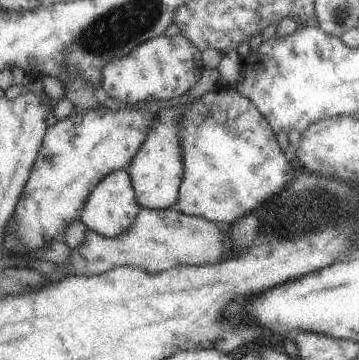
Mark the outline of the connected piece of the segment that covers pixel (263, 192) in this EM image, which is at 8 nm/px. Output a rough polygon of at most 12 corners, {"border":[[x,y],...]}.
{"border":[[219,86],[179,127],[179,213],[233,224],[293,181],[253,102]]}

